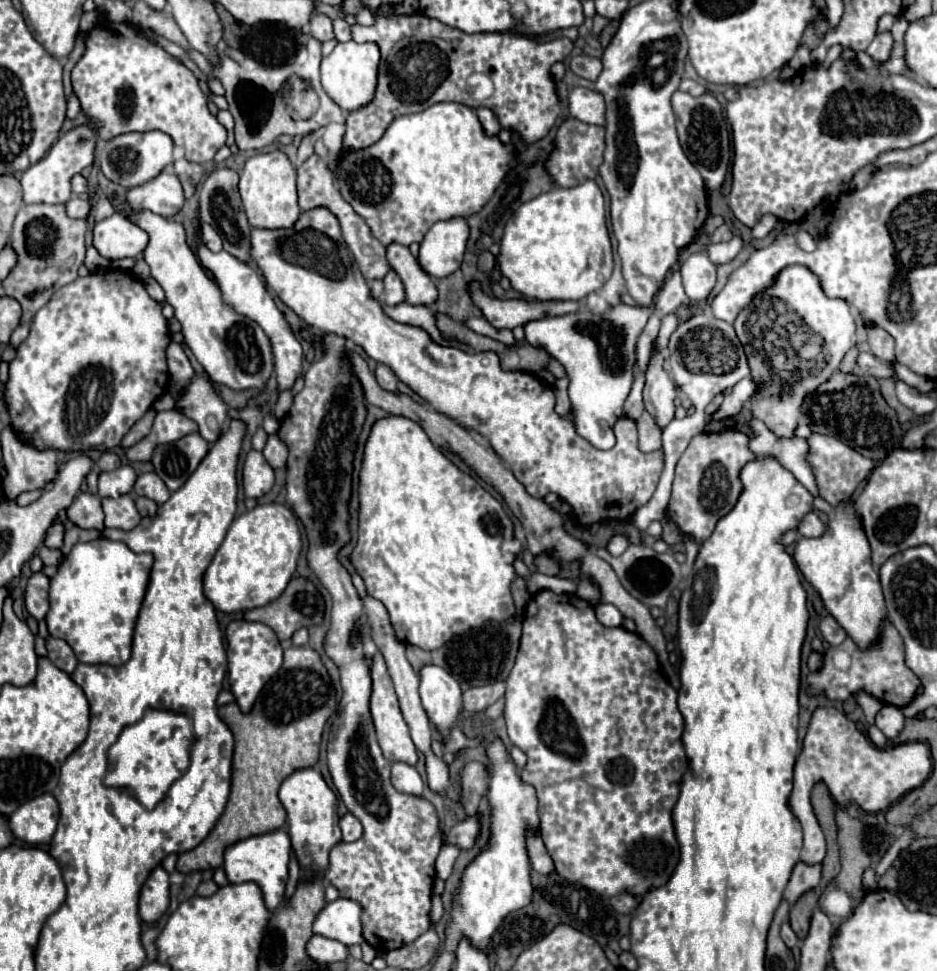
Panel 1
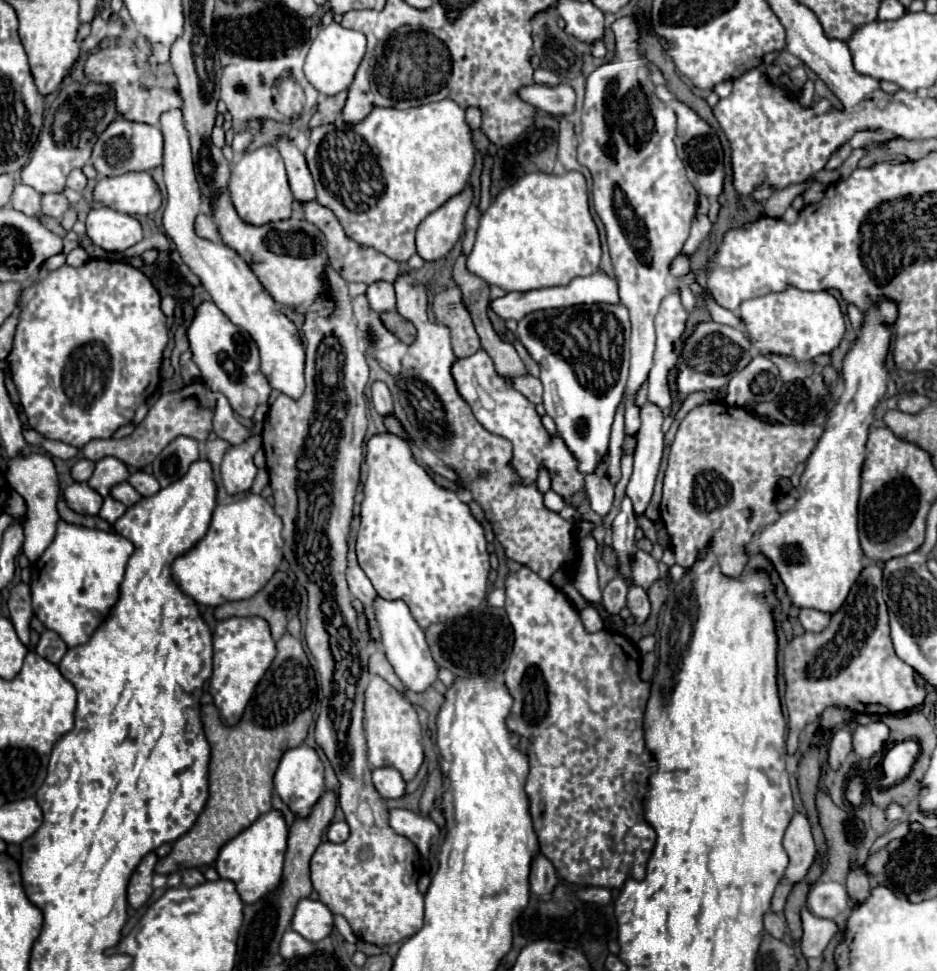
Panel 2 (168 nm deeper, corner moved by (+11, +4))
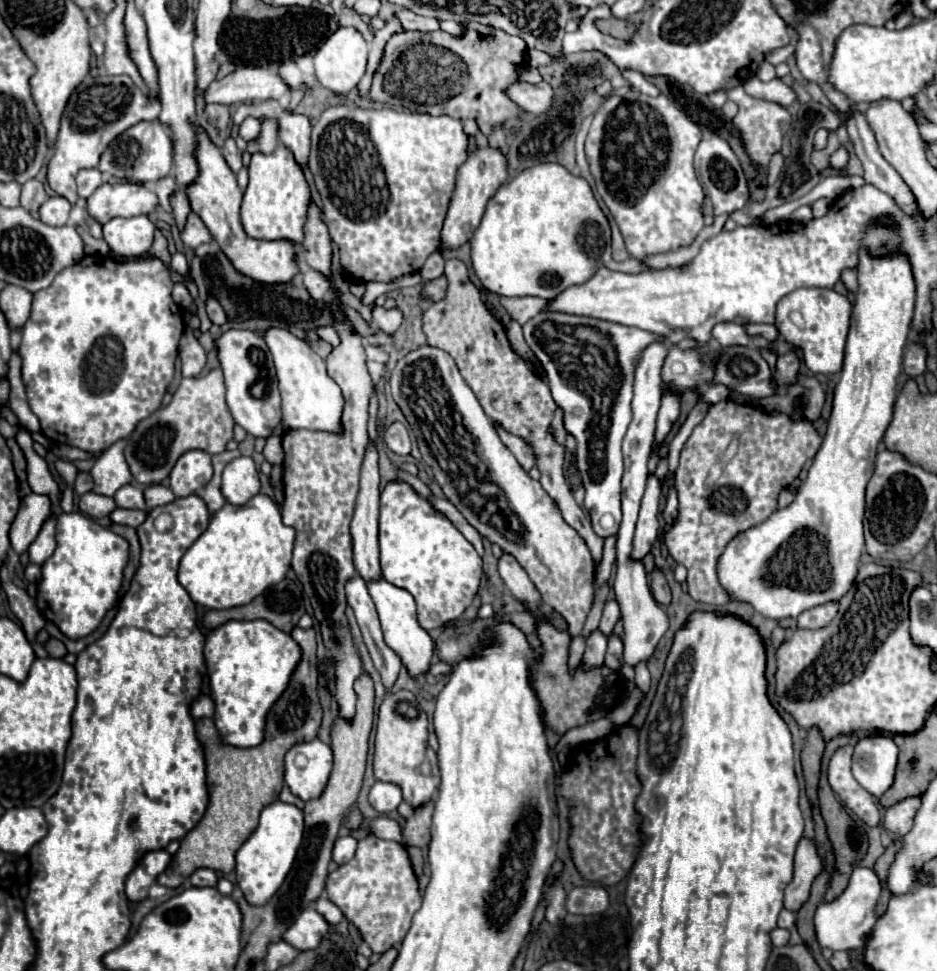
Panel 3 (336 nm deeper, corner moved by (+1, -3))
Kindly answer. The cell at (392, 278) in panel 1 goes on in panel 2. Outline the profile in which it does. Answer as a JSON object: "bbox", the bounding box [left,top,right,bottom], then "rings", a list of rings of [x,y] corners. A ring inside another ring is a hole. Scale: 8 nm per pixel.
{"bbox":[366,283,396,313],"rings":[[[376,283],[370,285],[366,291],[366,299],[372,311],[376,313],[386,313],[396,309],[396,295],[394,295],[394,287],[388,283]]]}

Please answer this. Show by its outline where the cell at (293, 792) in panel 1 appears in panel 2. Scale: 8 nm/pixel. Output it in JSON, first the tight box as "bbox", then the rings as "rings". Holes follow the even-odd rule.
{"bbox":[274,745,324,817],"rings":[[[298,745],[294,749],[288,749],[282,759],[280,765],[276,769],[276,777],[274,777],[274,789],[276,793],[282,797],[282,801],[296,813],[306,817],[310,813],[310,809],[314,807],[314,803],[322,797],[324,793],[324,765],[316,753],[316,749],[308,747],[308,745]]]}

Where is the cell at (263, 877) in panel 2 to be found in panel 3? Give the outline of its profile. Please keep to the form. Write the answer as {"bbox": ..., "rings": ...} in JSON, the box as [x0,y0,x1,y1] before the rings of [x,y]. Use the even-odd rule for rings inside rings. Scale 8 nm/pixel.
{"bbox":[236,800,304,906],"rings":[[[276,800],[262,810],[258,828],[236,852],[236,884],[242,890],[248,904],[252,906],[266,904],[282,886],[286,874],[294,864],[298,846],[302,842],[302,832],[304,832],[304,814],[296,806]]]}

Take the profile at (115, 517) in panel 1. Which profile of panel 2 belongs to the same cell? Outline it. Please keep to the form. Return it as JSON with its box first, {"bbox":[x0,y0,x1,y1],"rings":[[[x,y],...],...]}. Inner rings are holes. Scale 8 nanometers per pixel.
{"bbox":[98,497,126,523],"rings":[[[106,497],[98,515],[100,515],[104,521],[114,523],[114,521],[120,519],[124,513],[126,513],[126,507],[124,507],[120,501],[116,501],[116,499],[112,499],[112,497]]]}

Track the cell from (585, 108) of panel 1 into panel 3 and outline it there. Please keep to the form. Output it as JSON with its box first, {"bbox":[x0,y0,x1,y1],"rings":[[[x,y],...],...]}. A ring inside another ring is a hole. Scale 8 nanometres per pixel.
{"bbox":[510,82,554,114],"rings":[[[518,82],[510,86],[510,98],[530,114],[546,114],[552,108],[554,102],[554,90],[548,82],[540,84],[528,84],[528,82]]]}

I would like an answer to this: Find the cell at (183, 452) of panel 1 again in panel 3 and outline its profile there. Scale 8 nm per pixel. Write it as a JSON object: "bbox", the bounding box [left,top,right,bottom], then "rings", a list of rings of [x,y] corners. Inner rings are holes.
{"bbox":[170,450,212,498],"rings":[[[202,450],[184,452],[170,472],[170,488],[178,498],[190,496],[212,478],[210,454]]]}

